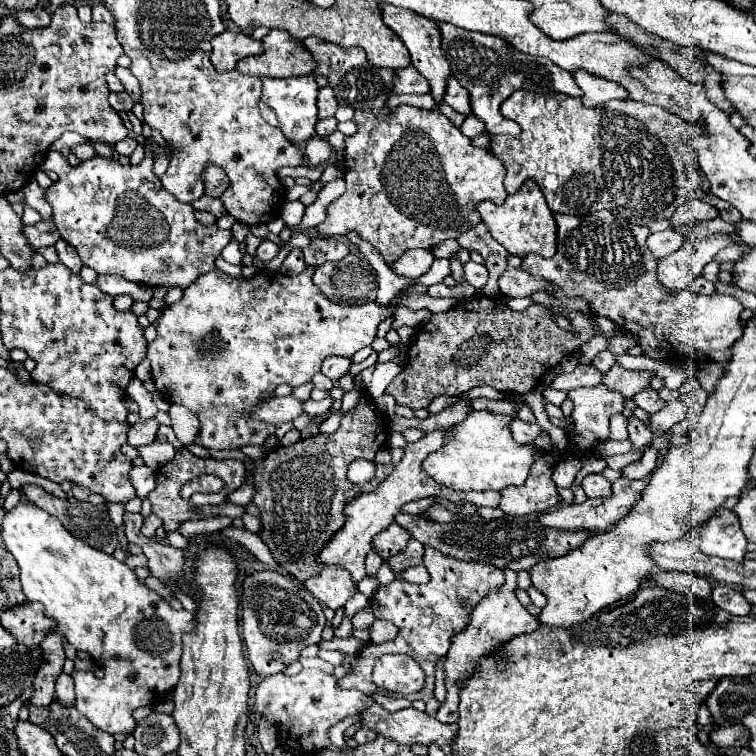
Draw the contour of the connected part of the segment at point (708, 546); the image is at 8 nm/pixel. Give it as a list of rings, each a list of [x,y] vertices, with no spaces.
[[[719,508],[699,530],[699,548],[707,556],[743,562],[747,538],[739,526],[737,514],[733,510]]]

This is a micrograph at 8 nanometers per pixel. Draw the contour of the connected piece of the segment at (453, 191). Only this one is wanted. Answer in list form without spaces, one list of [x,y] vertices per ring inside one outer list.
[[[401,104],[397,106],[395,110],[391,110],[389,106],[383,106],[381,110],[359,110],[355,112],[355,122],[357,122],[357,132],[353,136],[347,136],[345,138],[345,164],[349,168],[345,168],[345,184],[347,184],[347,190],[343,196],[339,196],[337,200],[333,200],[329,206],[327,206],[327,218],[317,226],[317,232],[321,236],[327,236],[327,238],[345,238],[347,240],[347,234],[349,232],[355,232],[359,234],[363,240],[367,240],[369,244],[373,244],[377,248],[377,252],[383,256],[385,264],[391,266],[405,250],[409,248],[433,248],[449,238],[457,238],[459,234],[463,234],[465,230],[477,226],[481,222],[481,216],[477,214],[477,204],[483,202],[483,200],[491,200],[493,204],[503,204],[505,198],[507,198],[507,192],[505,192],[505,186],[503,186],[503,176],[505,176],[505,168],[501,162],[497,162],[497,158],[493,154],[489,154],[489,150],[483,150],[483,148],[475,148],[471,144],[471,140],[467,136],[461,134],[459,128],[455,128],[439,110],[421,110],[421,108],[413,108],[413,106],[407,106],[407,104]]]

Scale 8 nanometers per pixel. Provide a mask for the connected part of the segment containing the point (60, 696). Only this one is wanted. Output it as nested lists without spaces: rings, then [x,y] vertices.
[[[65,672],[57,678],[57,700],[65,706],[73,706],[75,702],[75,682],[73,682],[73,676]]]

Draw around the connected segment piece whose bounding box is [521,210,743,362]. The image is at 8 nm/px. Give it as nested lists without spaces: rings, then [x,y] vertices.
[[[607,210],[589,214],[589,216],[555,214],[555,222],[559,228],[557,254],[553,258],[541,258],[537,254],[529,254],[521,264],[525,272],[541,276],[553,282],[555,286],[559,286],[559,290],[555,292],[555,298],[561,298],[561,296],[585,298],[597,316],[605,316],[613,320],[621,330],[637,336],[637,344],[641,346],[643,356],[649,356],[653,360],[665,360],[671,352],[697,354],[699,358],[707,358],[715,362],[719,358],[729,360],[733,342],[741,338],[743,334],[741,322],[739,322],[739,314],[743,312],[741,302],[725,294],[701,296],[689,290],[683,290],[677,294],[663,290],[663,286],[659,286],[657,282],[657,260],[651,256],[649,248],[645,246],[645,240],[651,234],[647,226],[619,222]]]

